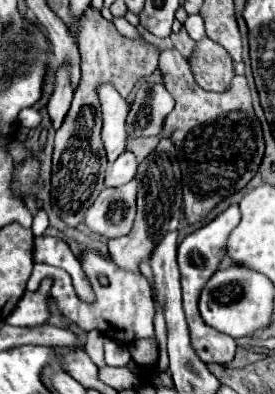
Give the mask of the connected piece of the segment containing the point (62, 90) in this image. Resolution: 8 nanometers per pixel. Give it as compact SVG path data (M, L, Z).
M57 68L57 84L55 84L55 92L47 104L47 112L51 118L51 124L55 130L59 130L69 106L71 106L71 98L73 98L73 90L71 84L67 82L67 70L65 68Z

